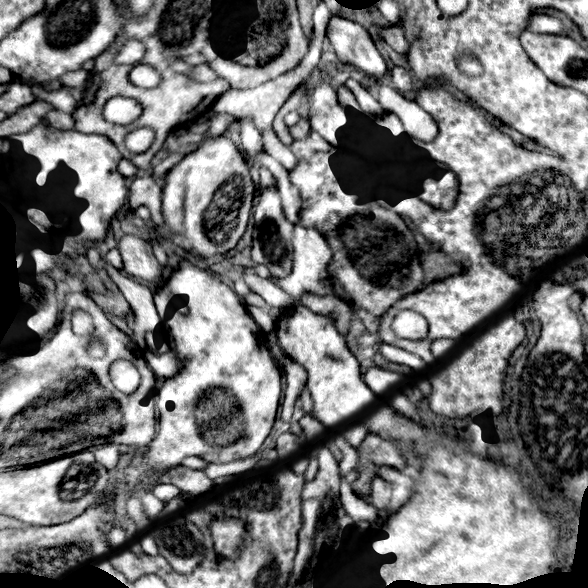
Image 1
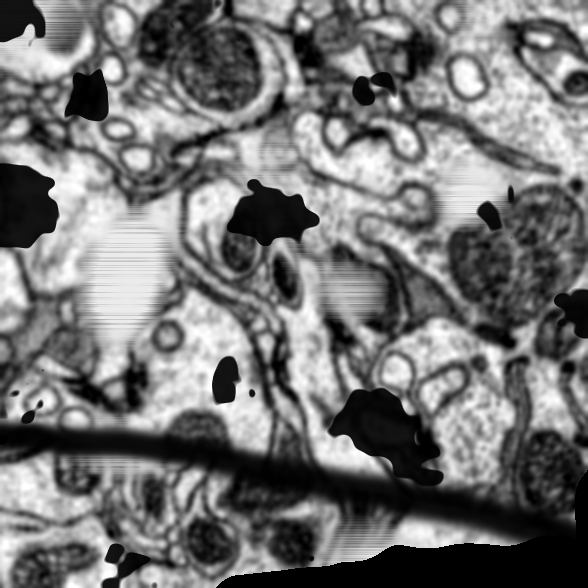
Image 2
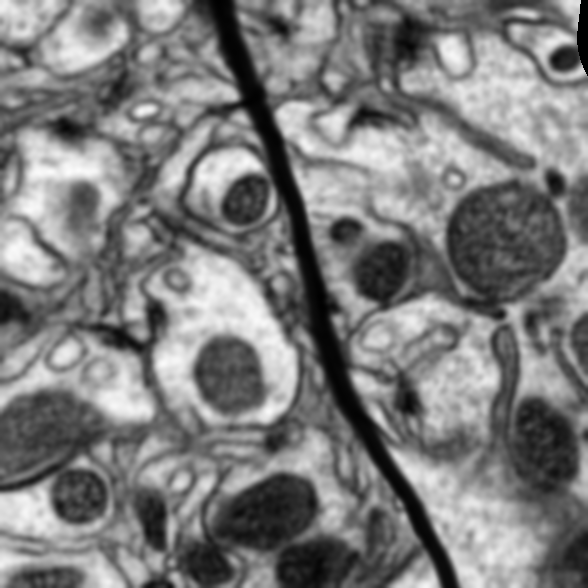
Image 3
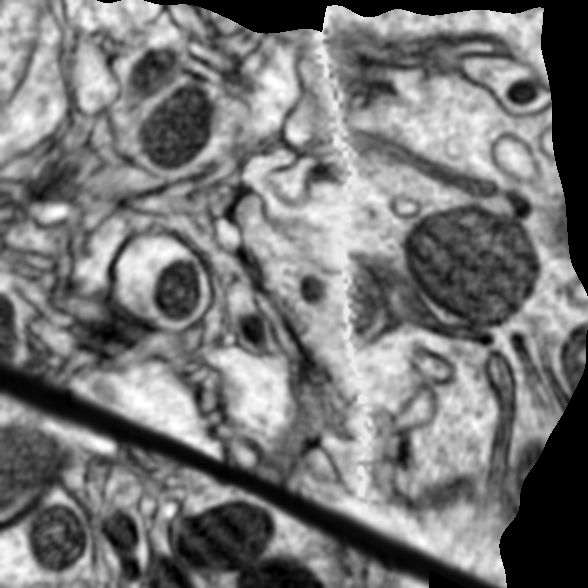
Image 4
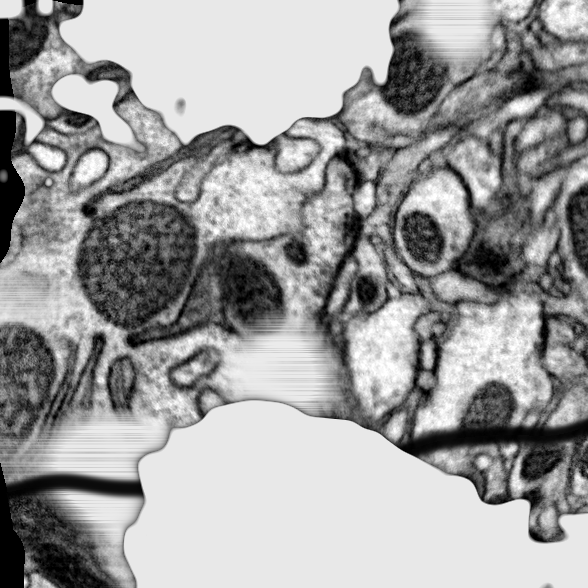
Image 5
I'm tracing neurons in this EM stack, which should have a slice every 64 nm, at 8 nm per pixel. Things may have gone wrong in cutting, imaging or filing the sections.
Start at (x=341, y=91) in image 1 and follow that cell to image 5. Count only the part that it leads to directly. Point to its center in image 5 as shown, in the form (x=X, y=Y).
(x=295, y=153)

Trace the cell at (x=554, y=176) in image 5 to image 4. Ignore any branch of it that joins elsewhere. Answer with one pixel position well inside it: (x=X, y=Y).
(x=38, y=291)

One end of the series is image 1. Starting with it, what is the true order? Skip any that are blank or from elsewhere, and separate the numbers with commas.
1, 2, 3, 4, 5

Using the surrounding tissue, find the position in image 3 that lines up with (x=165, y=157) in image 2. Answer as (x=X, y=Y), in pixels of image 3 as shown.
(x=183, y=130)

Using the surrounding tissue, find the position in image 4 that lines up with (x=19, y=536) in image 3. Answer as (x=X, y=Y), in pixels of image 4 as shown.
(x=1, y=587)

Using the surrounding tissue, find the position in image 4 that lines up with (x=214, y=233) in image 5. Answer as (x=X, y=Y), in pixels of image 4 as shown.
(x=385, y=248)

